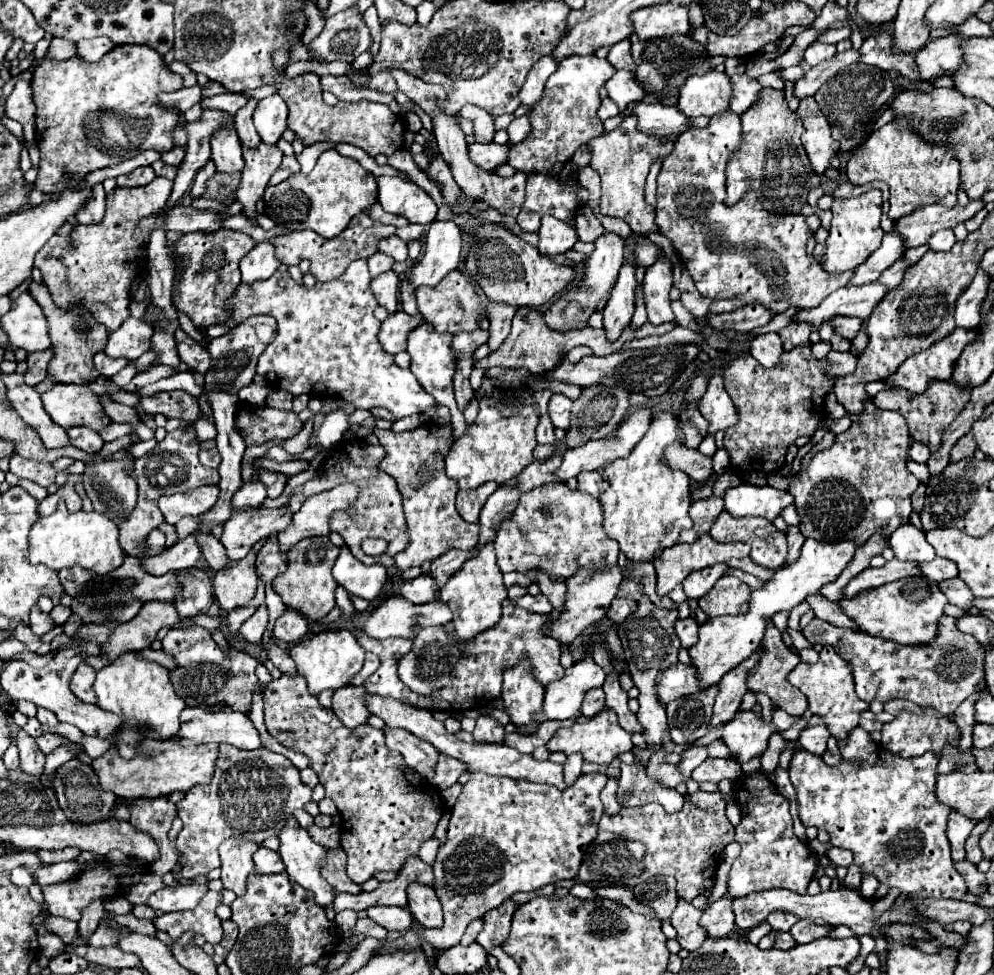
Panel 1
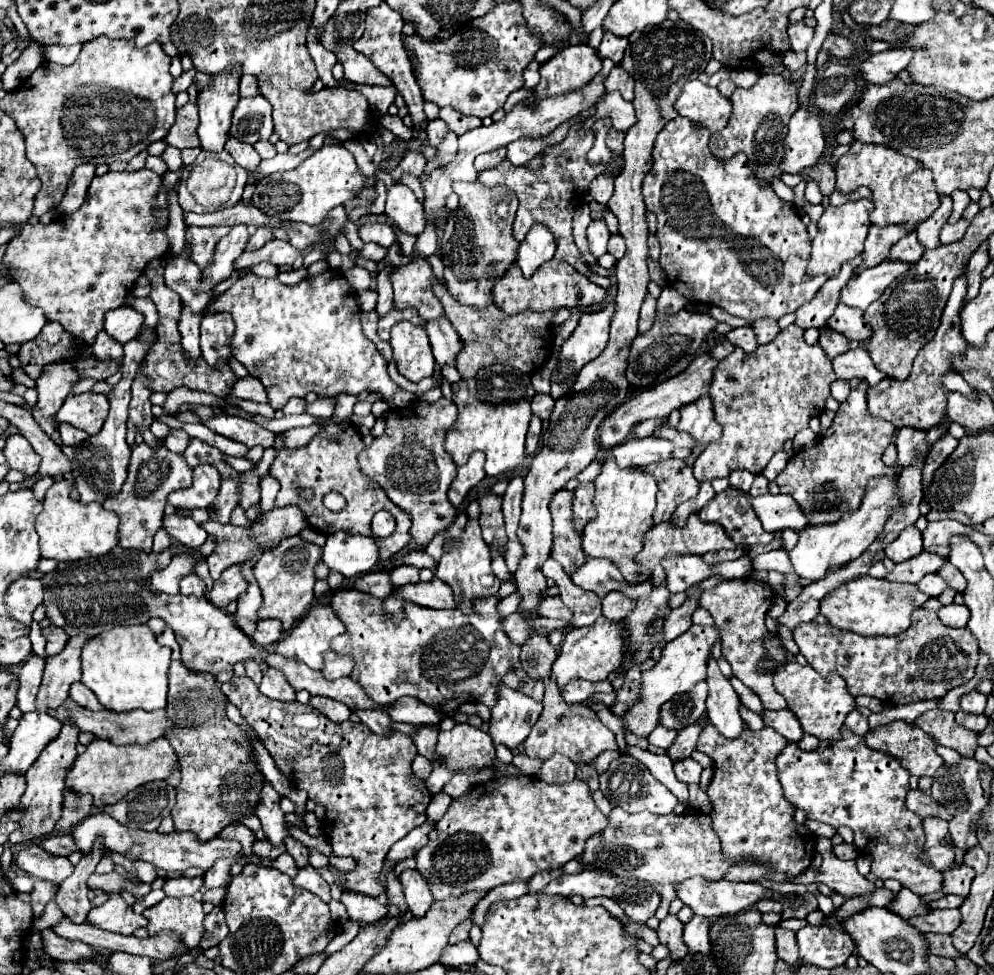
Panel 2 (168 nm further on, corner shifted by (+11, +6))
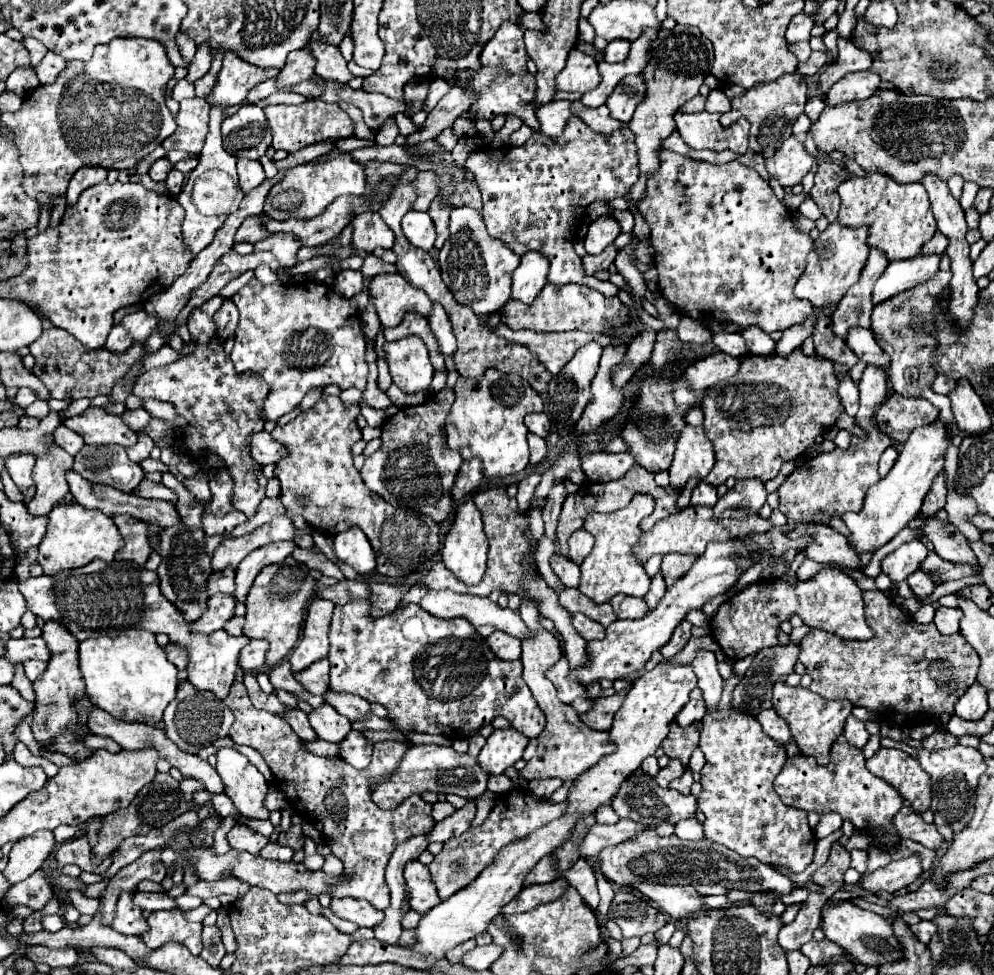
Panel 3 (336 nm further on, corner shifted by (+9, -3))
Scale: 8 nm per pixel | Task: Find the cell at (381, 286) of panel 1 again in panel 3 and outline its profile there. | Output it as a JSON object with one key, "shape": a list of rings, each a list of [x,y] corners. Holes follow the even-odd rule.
{"shape":[[[342,270],[336,278],[334,278],[334,292],[338,292],[340,296],[352,298],[364,289],[364,278],[360,272],[354,270]]]}

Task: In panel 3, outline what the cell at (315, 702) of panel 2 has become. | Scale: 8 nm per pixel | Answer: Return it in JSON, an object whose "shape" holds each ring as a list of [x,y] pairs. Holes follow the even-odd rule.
{"shape":[[[322,704],[320,708],[314,708],[308,714],[308,720],[310,726],[316,730],[318,738],[328,742],[340,742],[352,730],[352,724],[342,714],[334,712],[330,704]]]}

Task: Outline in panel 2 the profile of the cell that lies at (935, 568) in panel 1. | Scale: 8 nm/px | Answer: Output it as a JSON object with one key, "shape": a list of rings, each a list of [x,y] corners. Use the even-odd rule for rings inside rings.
{"shape":[[[948,563],[948,567],[942,567],[940,571],[938,571],[938,575],[948,583],[948,587],[950,589],[954,589],[954,591],[958,591],[958,593],[962,593],[964,589],[966,589],[966,579],[964,579],[964,575],[956,569],[956,567],[952,567],[952,563]]]}

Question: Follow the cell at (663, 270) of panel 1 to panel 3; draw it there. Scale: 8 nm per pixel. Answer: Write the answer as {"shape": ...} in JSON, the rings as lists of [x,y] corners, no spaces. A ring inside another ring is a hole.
{"shape":[[[648,328],[630,342],[626,360],[612,372],[616,386],[624,386],[642,368],[642,364],[650,358],[650,348],[654,346],[654,340],[656,340],[656,330]]]}

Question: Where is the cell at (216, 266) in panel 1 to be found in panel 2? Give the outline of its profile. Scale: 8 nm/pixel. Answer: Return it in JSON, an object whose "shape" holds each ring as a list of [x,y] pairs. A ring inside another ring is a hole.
{"shape":[[[188,227],[186,237],[192,239],[192,261],[204,269],[212,263],[212,251],[216,243],[230,233],[232,227]]]}

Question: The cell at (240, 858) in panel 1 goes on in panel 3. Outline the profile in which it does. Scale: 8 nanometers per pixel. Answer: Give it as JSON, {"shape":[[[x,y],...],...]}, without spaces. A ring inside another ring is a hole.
{"shape":[[[234,826],[232,832],[228,834],[228,842],[230,842],[230,848],[246,850],[252,856],[258,856],[258,852],[268,844],[268,838],[250,830],[248,826]]]}

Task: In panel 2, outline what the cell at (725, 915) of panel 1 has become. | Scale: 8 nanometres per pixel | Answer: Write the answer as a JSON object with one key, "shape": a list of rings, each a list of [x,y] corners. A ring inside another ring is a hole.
{"shape":[[[698,915],[692,917],[692,921],[684,927],[684,943],[692,955],[710,953],[710,939],[708,939],[710,923],[708,919],[700,919]]]}

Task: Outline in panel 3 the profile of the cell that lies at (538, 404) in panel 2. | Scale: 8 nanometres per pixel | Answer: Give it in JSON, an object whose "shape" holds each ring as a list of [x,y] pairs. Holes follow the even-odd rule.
{"shape":[[[532,412],[532,414],[526,416],[526,426],[528,426],[530,432],[546,438],[550,434],[550,426],[552,426],[550,414],[546,414],[546,412]]]}

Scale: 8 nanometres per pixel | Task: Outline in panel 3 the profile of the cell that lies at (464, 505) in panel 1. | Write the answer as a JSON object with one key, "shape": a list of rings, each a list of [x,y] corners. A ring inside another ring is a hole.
{"shape":[[[472,458],[472,460],[462,462],[458,478],[456,478],[456,484],[452,488],[452,500],[458,502],[464,496],[472,494],[482,484],[482,478],[484,478],[484,474],[482,474],[482,460]]]}

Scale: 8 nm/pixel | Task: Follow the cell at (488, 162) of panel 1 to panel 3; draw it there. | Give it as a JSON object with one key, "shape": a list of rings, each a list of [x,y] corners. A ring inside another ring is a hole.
{"shape":[[[434,170],[428,172],[420,172],[414,180],[414,186],[418,190],[418,198],[414,202],[414,210],[428,210],[432,198],[438,194],[438,174]]]}

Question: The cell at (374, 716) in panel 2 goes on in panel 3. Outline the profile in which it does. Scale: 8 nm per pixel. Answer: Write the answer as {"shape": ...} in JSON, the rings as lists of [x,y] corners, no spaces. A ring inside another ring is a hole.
{"shape":[[[328,690],[326,692],[326,702],[332,704],[350,722],[356,722],[358,718],[364,718],[364,716],[372,716],[370,702],[366,702],[364,698],[354,696],[354,694],[336,694],[336,692]]]}

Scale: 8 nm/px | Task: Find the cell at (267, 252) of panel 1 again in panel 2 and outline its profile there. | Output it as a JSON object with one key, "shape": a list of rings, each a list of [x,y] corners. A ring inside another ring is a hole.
{"shape":[[[260,227],[260,229],[258,229],[258,231],[256,231],[252,237],[250,237],[246,251],[256,251],[256,249],[260,249],[264,243],[268,243],[270,239],[274,239],[274,233],[272,233],[272,229]]]}

